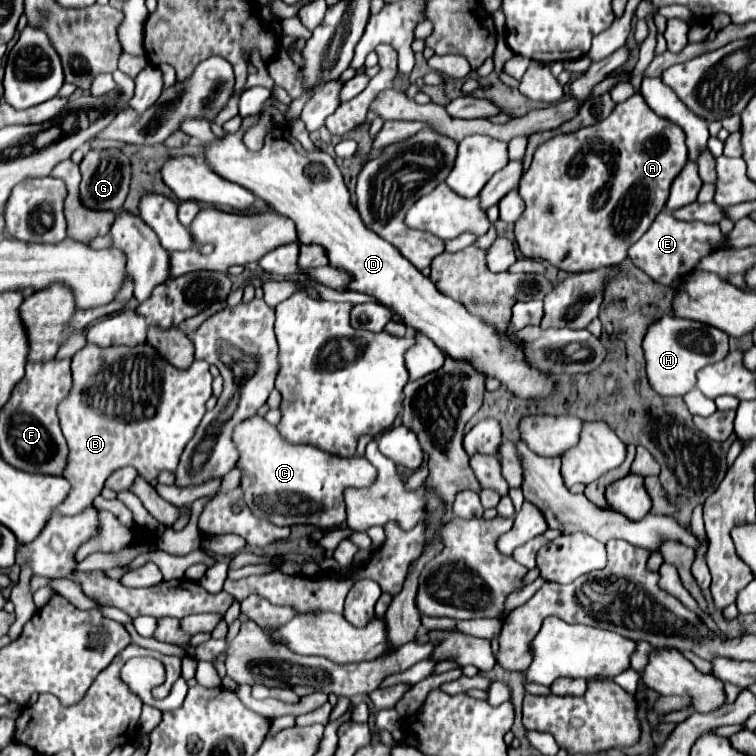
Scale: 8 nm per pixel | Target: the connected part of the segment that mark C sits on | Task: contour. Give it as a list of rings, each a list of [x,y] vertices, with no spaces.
[[[255,415],[245,419],[235,427],[233,441],[237,443],[237,449],[241,453],[237,465],[241,467],[241,487],[245,491],[245,503],[257,517],[265,517],[273,521],[275,525],[313,525],[317,529],[335,529],[345,523],[345,501],[343,493],[349,487],[369,487],[373,485],[373,479],[377,479],[377,469],[365,461],[365,457],[337,457],[327,451],[321,451],[313,445],[297,445],[291,441],[285,441],[277,433],[273,425],[269,425],[263,417]]]

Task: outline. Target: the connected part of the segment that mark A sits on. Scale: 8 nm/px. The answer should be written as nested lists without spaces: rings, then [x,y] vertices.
[[[639,93],[619,103],[601,123],[545,141],[535,151],[529,171],[519,181],[525,211],[515,223],[515,239],[521,253],[531,259],[549,261],[567,273],[593,271],[623,261],[627,249],[641,239],[657,213],[665,207],[669,187],[685,163],[687,145],[683,129],[653,113]]]

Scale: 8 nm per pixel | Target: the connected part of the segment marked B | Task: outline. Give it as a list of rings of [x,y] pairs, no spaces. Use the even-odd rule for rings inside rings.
[[[85,345],[73,357],[71,371],[73,389],[69,397],[59,405],[59,419],[69,445],[69,459],[63,477],[73,485],[73,489],[65,503],[59,505],[57,513],[83,513],[83,509],[93,505],[93,499],[101,493],[107,477],[119,467],[133,465],[149,483],[155,483],[161,471],[177,469],[185,445],[193,439],[193,433],[197,431],[197,425],[207,411],[205,403],[211,397],[213,383],[209,363],[195,361],[187,371],[179,371],[163,361],[163,357],[159,357],[159,353],[151,345],[109,349]],[[125,361],[131,363],[131,367],[125,371],[129,373],[129,377],[135,375],[131,379],[133,383],[139,383],[139,387],[123,387],[121,381],[115,381],[115,375],[111,375],[113,367],[117,367],[119,363],[127,365]],[[151,401],[157,401],[155,415],[151,419],[131,419],[125,411],[123,415],[117,413],[119,409],[143,409],[143,405]]]

